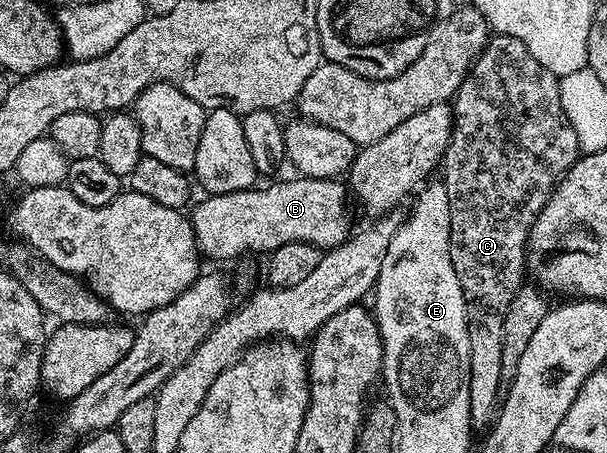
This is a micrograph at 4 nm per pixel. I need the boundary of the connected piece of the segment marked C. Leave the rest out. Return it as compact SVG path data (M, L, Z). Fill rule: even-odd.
M493 35L482 54L472 63L468 77L460 83L452 104L452 137L448 148L444 151L442 183L450 202L450 262L454 262L454 274L458 274L458 286L462 286L462 298L466 302L466 318L470 334L470 418L473 429L484 430L491 425L498 410L498 401L502 396L502 329L506 322L506 310L510 310L510 302L514 302L514 294L518 294L521 284L526 280L526 257L528 255L528 235L538 218L538 214L546 206L560 179L575 166L582 153L578 146L578 134L574 134L574 126L570 126L570 118L562 110L560 97L560 81L518 38Z

